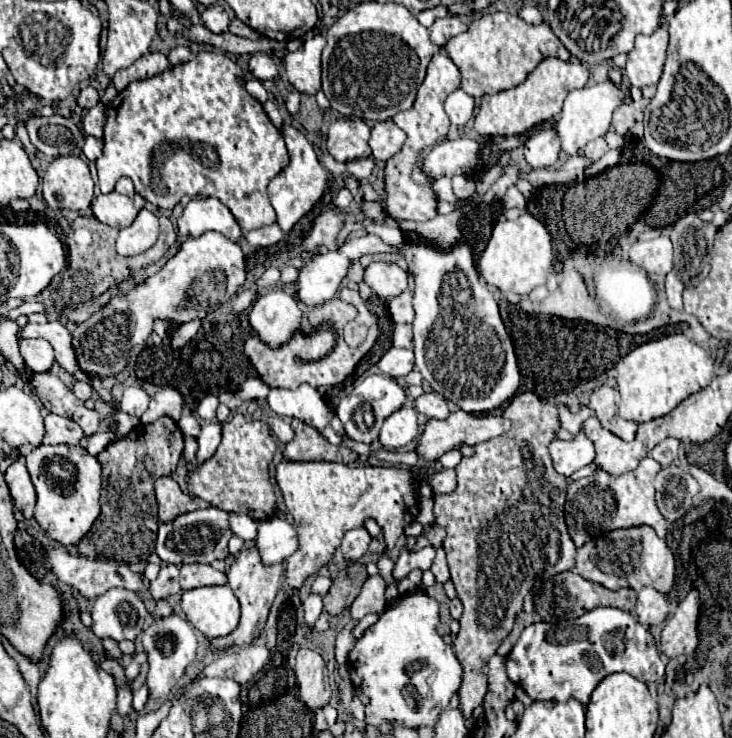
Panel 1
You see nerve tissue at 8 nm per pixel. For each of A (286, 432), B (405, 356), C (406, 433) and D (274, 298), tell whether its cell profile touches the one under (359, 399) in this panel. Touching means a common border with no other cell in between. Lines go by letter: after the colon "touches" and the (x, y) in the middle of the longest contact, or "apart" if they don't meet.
A: apart
B: touches (392, 377)
C: touches (386, 418)
D: apart

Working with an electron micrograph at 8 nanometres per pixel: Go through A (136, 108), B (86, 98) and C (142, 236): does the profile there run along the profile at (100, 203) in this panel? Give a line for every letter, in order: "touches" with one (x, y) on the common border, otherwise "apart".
A: touches (106, 192)
B: apart
C: touches (131, 223)

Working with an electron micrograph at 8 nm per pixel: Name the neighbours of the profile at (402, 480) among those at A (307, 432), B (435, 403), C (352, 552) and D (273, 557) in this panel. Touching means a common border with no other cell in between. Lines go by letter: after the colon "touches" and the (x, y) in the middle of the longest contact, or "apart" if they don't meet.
A: touches (320, 460)
B: apart
C: touches (345, 533)
D: touches (297, 540)

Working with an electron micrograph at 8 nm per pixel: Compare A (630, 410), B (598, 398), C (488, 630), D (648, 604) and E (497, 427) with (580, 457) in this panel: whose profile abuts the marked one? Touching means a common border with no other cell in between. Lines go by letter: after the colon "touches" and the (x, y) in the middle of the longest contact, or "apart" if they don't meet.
A: apart
B: apart
C: touches (552, 460)
D: apart
E: apart

